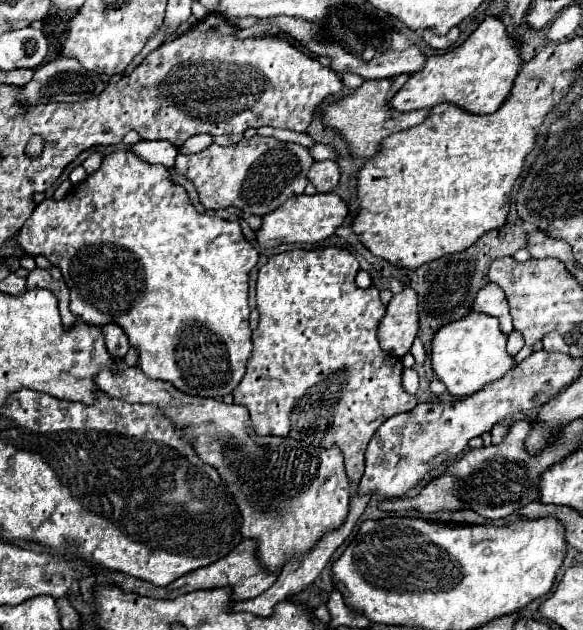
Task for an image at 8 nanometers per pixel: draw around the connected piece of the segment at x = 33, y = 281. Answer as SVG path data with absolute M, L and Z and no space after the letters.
M51 266L47 270L43 270L43 268L31 270L29 276L27 276L27 288L29 290L33 290L33 288L51 290L57 296L57 300L59 300L59 312L61 312L63 324L71 326L75 322L75 316L69 310L69 290L67 290L67 286L63 282L63 276L59 274L57 266Z

